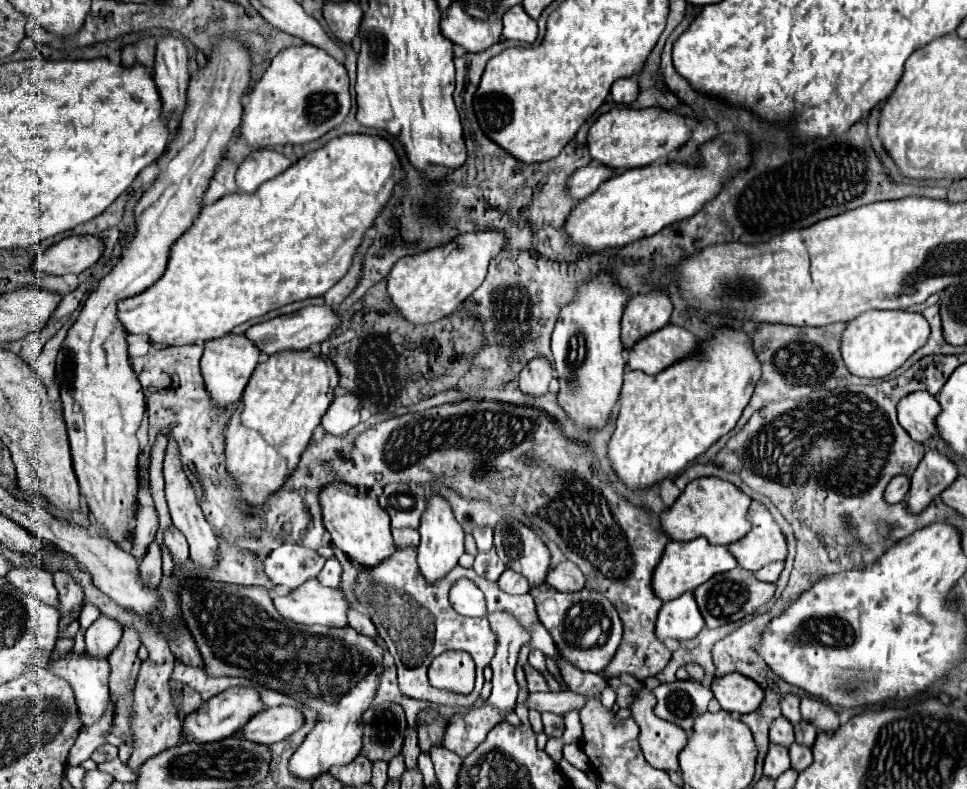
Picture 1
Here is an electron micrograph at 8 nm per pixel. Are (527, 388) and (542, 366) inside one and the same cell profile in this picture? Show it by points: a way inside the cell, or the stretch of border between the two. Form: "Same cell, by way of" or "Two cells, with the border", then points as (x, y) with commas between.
Same cell, by way of (529, 386)

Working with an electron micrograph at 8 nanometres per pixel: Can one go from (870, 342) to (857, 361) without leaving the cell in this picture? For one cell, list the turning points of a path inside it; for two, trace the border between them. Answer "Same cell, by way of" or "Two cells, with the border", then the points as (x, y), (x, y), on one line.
Same cell, by way of (872, 358)

